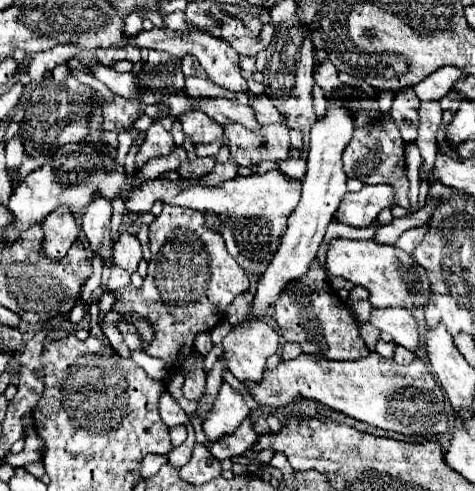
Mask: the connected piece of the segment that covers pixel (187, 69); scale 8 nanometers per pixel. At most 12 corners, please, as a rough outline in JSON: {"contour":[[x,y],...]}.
{"contour":[[190,55],[182,59],[182,73],[186,77],[208,79]]}

